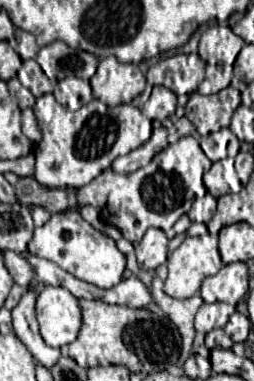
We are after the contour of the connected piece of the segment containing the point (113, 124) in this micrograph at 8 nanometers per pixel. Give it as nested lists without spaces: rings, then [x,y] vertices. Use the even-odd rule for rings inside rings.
[[[43,95],[37,99],[33,111],[43,135],[35,149],[33,177],[47,187],[79,189],[91,183],[117,157],[131,153],[151,137],[151,120],[133,105],[107,107],[99,99],[93,99],[81,109],[69,111],[59,105],[53,95]]]

